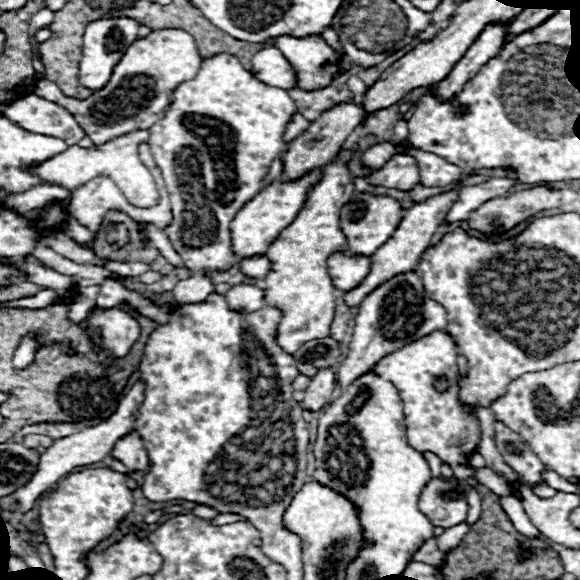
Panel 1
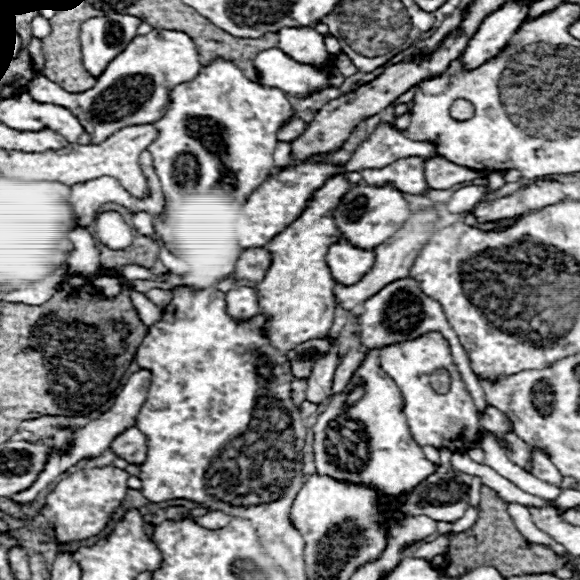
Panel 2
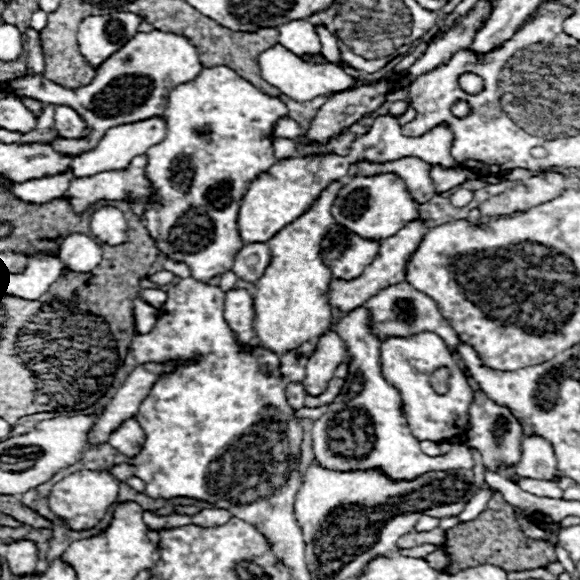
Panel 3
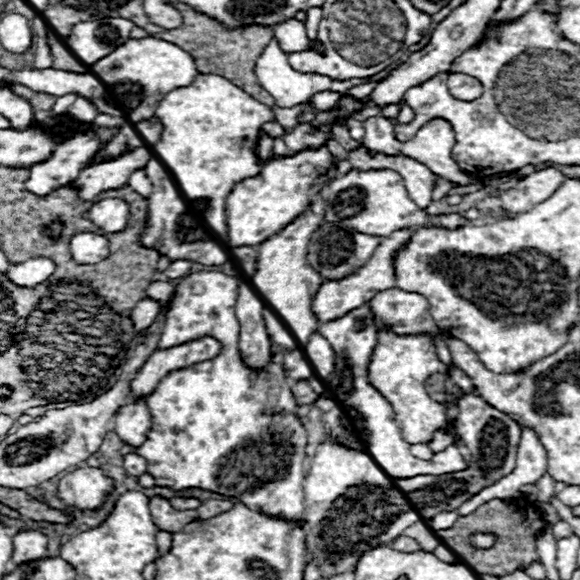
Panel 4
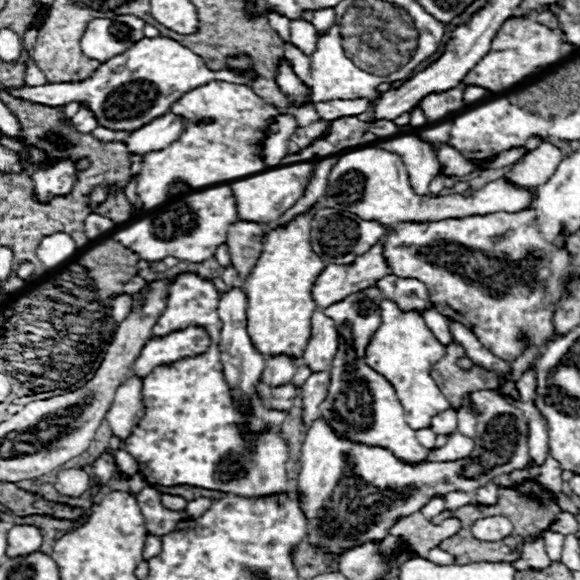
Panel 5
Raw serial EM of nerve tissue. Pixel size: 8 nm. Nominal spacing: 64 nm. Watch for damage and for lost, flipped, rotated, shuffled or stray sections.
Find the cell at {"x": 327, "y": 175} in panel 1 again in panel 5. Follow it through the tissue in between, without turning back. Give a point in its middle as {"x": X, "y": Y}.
{"x": 280, "y": 306}

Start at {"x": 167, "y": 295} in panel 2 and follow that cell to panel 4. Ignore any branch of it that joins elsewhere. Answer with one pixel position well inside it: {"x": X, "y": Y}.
{"x": 162, "y": 291}

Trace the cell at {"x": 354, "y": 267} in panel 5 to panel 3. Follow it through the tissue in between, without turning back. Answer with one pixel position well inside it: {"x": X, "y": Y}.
{"x": 389, "y": 268}

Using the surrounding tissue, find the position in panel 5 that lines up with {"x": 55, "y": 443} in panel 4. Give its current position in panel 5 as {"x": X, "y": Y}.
{"x": 45, "y": 439}

